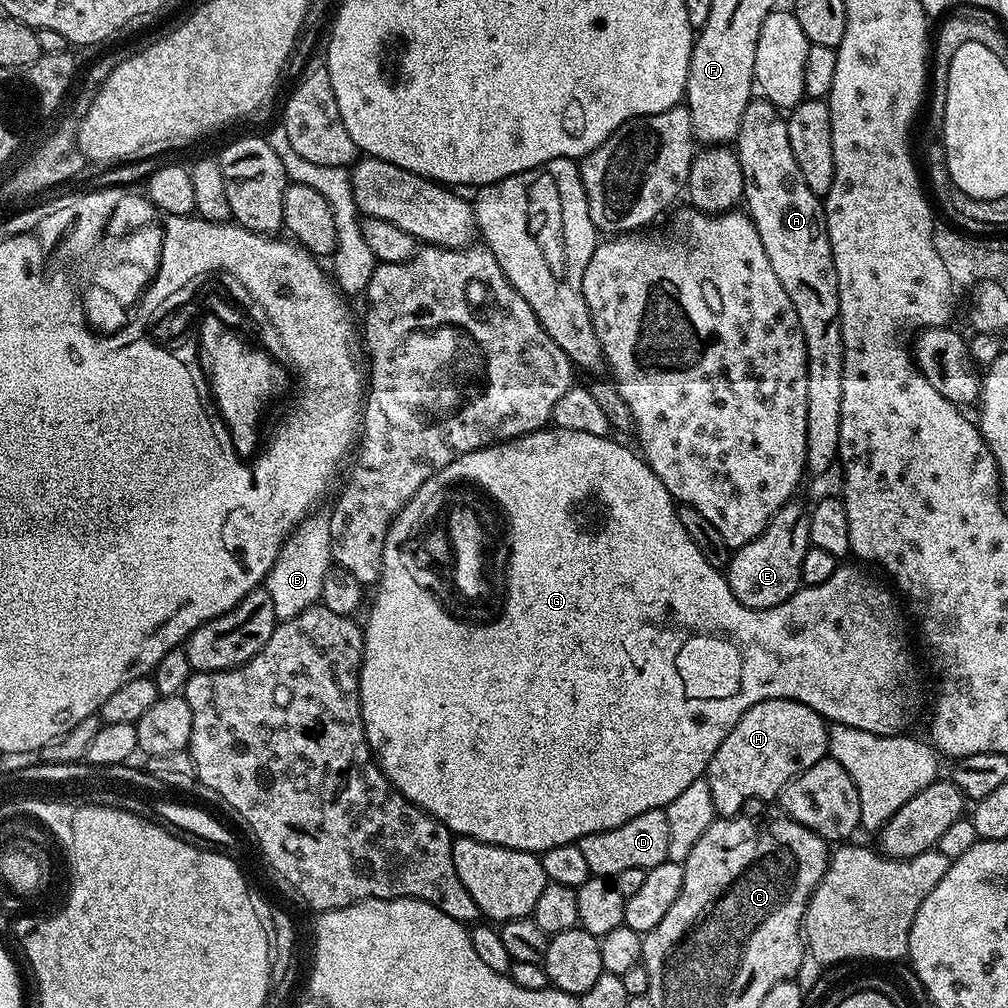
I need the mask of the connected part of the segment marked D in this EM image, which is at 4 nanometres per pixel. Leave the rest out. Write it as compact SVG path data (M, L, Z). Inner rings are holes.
M655 808L638 814L638 818L630 818L630 822L622 822L622 826L614 826L614 830L586 834L578 843L593 876L614 878L622 870L647 870L669 860L670 825L665 809Z

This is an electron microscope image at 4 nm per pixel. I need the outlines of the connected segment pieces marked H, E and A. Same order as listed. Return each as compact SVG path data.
M763 700L750 706L708 763L706 781L715 811L731 818L747 800L775 801L790 781L829 755L829 727L829 721L802 702Z
M797 502L784 504L775 512L760 536L731 553L726 575L728 585L742 602L751 608L769 608L786 602L802 586L802 558L806 558L809 509Z
M754 98L742 114L742 126L734 141L734 151L741 163L744 175L743 203L752 217L762 238L762 250L770 258L770 270L782 282L782 290L794 302L794 314L798 314L800 329L806 346L806 458L807 471L820 476L840 454L840 431L842 430L842 366L844 365L844 347L840 329L840 299L838 298L838 274L834 270L834 258L830 250L830 238L824 221L824 205L821 197L806 186L802 170L798 170L798 161L794 159L794 150L790 150L790 134L785 113L775 108L769 100Z

